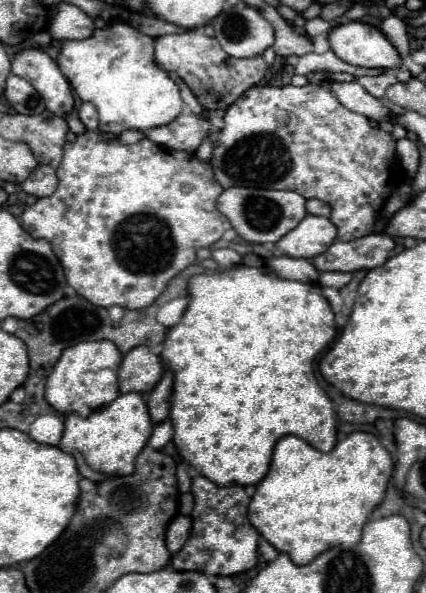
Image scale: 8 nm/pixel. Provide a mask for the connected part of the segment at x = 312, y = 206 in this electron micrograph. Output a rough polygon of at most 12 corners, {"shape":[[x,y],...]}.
{"shape":[[308,199],[310,215],[330,217],[330,205],[320,199]]}

